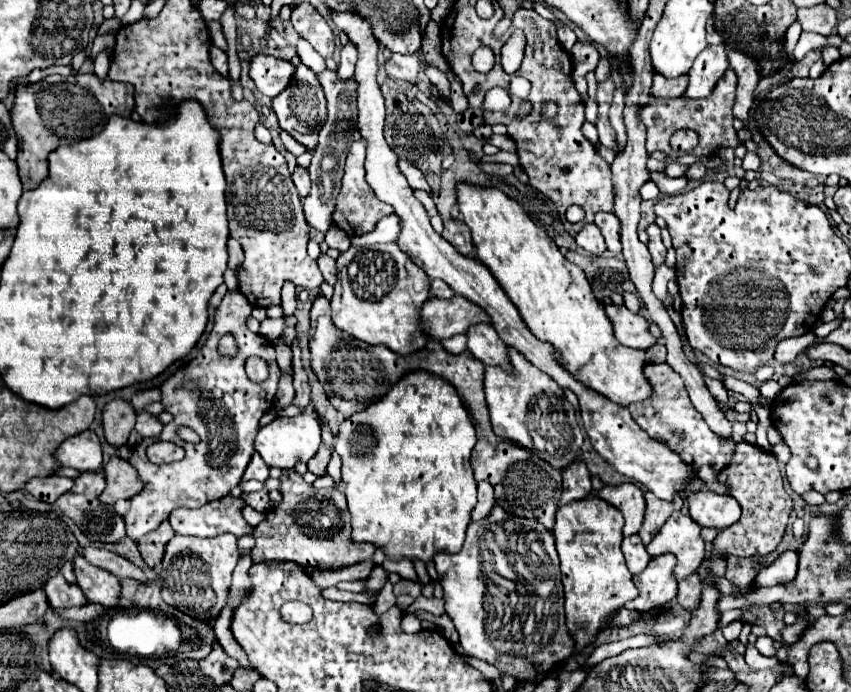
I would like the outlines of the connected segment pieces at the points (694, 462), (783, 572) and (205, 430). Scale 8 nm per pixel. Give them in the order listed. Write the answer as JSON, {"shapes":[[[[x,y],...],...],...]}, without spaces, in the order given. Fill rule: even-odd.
{"shapes":[[[[648,363],[644,367],[644,375],[648,379],[648,383],[654,387],[654,395],[650,395],[650,399],[640,401],[636,405],[630,405],[630,411],[636,411],[634,421],[646,429],[646,433],[650,433],[650,437],[666,443],[672,451],[678,451],[682,455],[682,459],[686,459],[686,463],[690,463],[690,467],[694,467],[694,471],[698,471],[698,477],[702,481],[706,481],[706,485],[710,487],[710,491],[716,493],[728,493],[728,489],[720,483],[716,483],[716,475],[718,471],[722,471],[734,453],[736,443],[732,439],[718,439],[718,435],[714,435],[710,431],[710,427],[706,427],[706,421],[702,419],[702,415],[698,415],[696,407],[690,403],[688,399],[688,391],[680,379],[680,375],[668,365],[668,363]]],[[[784,551],[772,565],[764,567],[756,575],[754,587],[770,587],[770,585],[790,583],[796,575],[796,565],[798,565],[798,553],[796,551]]],[[[228,291],[214,311],[214,325],[212,331],[200,349],[200,353],[184,363],[174,375],[170,375],[162,385],[160,403],[168,413],[172,413],[172,421],[164,425],[162,435],[158,435],[158,441],[172,441],[180,447],[184,447],[186,457],[182,461],[174,463],[150,463],[146,457],[146,441],[142,441],[138,447],[132,449],[130,465],[138,471],[138,477],[146,487],[134,499],[130,501],[130,509],[124,517],[126,533],[130,539],[140,539],[142,535],[154,531],[164,519],[168,519],[170,511],[176,507],[200,507],[208,501],[220,499],[230,493],[232,487],[236,487],[242,479],[242,473],[246,469],[246,463],[250,461],[254,453],[254,437],[258,431],[260,417],[274,407],[274,395],[280,381],[280,369],[276,365],[276,351],[274,345],[258,335],[246,329],[246,317],[250,315],[252,305],[246,301],[246,297],[240,291]],[[232,335],[238,347],[238,353],[234,357],[224,357],[218,351],[220,337]],[[258,355],[266,359],[270,365],[270,377],[262,385],[250,383],[250,379],[244,373],[244,363],[248,357]],[[178,425],[192,427],[198,435],[198,443],[186,443],[180,441],[176,435]]]]}

